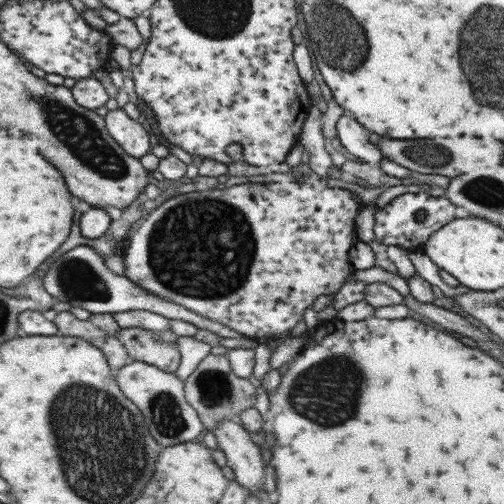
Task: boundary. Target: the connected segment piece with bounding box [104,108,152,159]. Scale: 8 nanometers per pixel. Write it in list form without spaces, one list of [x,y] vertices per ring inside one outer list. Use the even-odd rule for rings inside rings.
[[[123,108],[108,111],[104,121],[108,133],[126,153],[139,159],[151,153],[150,134],[140,122],[128,117]]]

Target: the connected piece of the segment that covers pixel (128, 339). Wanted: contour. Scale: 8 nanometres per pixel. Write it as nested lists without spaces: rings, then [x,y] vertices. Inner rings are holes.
[[[119,328],[115,338],[122,342],[134,361],[158,366],[165,372],[174,373],[179,368],[181,355],[177,343],[162,341],[156,331]]]

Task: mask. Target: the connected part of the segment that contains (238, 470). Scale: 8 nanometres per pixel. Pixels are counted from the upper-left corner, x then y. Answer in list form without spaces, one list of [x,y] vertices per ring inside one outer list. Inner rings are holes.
[[[222,420],[221,424],[212,430],[218,440],[218,448],[226,454],[227,466],[232,468],[235,480],[246,487],[249,492],[264,491],[264,454],[262,448],[255,444],[250,434],[240,423],[232,420]]]

